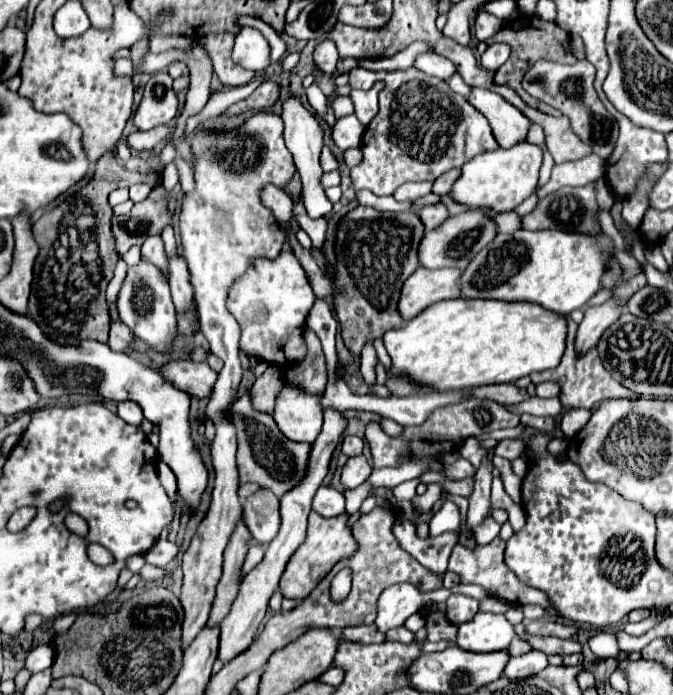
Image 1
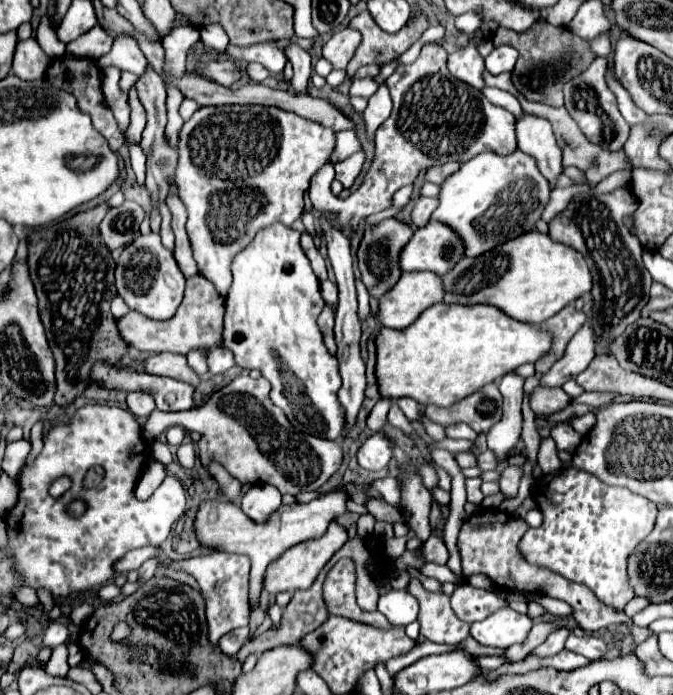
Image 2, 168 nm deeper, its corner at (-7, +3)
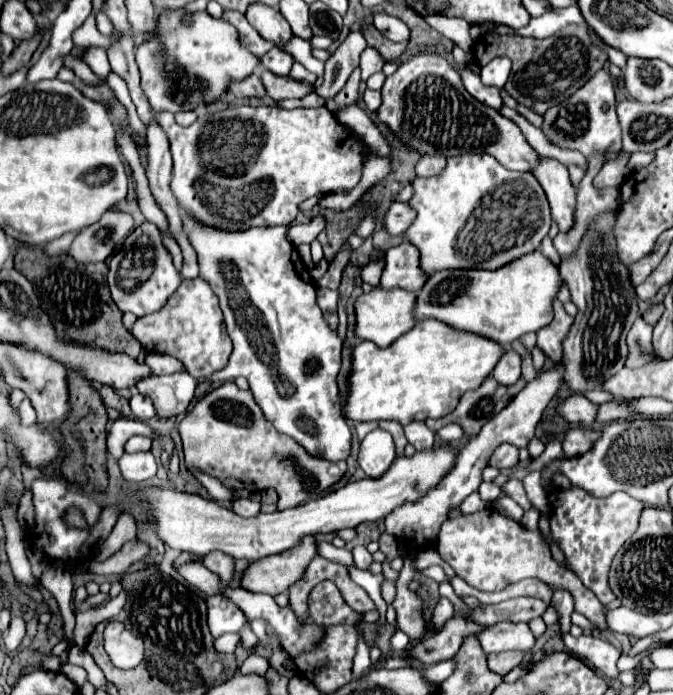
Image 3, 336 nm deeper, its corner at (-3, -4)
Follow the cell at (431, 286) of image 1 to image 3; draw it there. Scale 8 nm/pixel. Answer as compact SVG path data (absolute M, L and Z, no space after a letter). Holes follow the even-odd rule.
M373 288L367 294L361 294L355 302L357 310L357 336L361 340L371 340L379 348L391 346L399 336L409 332L417 320L413 320L413 304L417 304L417 292L405 292L405 288Z

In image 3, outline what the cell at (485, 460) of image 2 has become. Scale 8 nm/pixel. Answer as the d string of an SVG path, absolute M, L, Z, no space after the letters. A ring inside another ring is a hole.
M501 444L501 448L497 448L489 460L489 466L499 468L499 470L507 470L517 466L519 462L519 450L511 444Z

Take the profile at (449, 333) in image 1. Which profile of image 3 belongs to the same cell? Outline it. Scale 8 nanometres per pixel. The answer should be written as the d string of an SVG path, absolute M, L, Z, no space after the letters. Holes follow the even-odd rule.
M439 320L417 322L411 332L403 334L389 348L377 348L375 344L369 344L369 340L361 342L353 350L353 372L349 380L351 390L343 414L351 420L397 420L401 424L411 420L441 418L457 406L465 392L481 386L481 382L497 366L497 360L501 360L501 352L505 352L501 344L493 344L493 340L485 340L485 336L473 336L473 332L457 332Z

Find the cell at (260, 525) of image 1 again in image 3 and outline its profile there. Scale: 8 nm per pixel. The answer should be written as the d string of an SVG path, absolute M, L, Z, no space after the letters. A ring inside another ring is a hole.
M241 498L241 500L235 500L233 510L235 510L239 516L253 518L253 516L257 516L257 514L261 512L261 502L257 502L257 500L249 500L249 498Z

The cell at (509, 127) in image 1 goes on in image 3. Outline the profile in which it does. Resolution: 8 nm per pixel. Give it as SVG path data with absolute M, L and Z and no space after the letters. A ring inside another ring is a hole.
M541 156L541 164L533 168L531 172L539 184L543 186L549 206L551 206L551 216L559 224L559 230L565 232L573 224L573 210L575 210L575 188L571 186L569 172L565 164Z

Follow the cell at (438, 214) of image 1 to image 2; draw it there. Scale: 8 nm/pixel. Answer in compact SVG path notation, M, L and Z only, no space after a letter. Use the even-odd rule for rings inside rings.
M417 197L415 199L415 207L411 211L411 221L415 227L427 225L431 213L437 209L437 201L433 197Z

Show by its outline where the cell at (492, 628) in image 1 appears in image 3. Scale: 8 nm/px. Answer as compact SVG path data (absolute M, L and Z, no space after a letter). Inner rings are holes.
M499 622L477 634L485 654L503 650L531 650L535 636L525 622Z

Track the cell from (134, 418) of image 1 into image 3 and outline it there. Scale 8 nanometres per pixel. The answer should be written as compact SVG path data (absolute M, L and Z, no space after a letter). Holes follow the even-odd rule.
M135 394L135 396L129 400L129 404L131 404L133 416L135 416L137 420L141 420L141 422L145 422L145 420L149 420L149 418L155 416L155 408L153 408L153 404L151 404L151 400L149 400L147 396Z

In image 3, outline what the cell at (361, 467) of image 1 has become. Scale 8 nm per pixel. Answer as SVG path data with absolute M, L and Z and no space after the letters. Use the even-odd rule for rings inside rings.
M377 428L369 432L359 448L359 466L369 478L383 476L395 460L395 444L389 432Z

